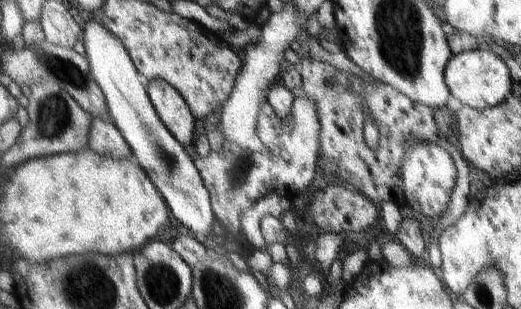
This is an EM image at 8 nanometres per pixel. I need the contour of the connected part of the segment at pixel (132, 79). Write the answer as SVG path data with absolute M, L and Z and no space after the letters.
M95 20L85 24L81 40L94 82L104 93L111 121L131 148L135 161L155 184L173 215L188 230L197 234L195 238L204 241L205 233L212 231L214 220L210 193L185 146L171 135L155 111L146 87L139 80L141 74L136 70L125 46Z

